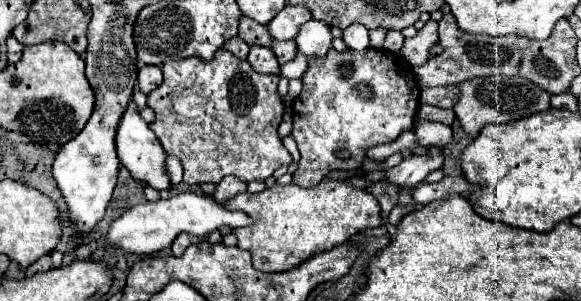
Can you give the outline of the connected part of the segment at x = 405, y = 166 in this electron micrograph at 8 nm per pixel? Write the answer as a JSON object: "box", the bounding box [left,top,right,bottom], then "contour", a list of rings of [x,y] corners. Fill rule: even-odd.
{"box":[384,147,442,189],"contour":[[[432,147],[428,155],[412,155],[402,159],[396,167],[384,169],[384,179],[402,189],[414,189],[428,177],[430,171],[442,167],[442,151]]]}

